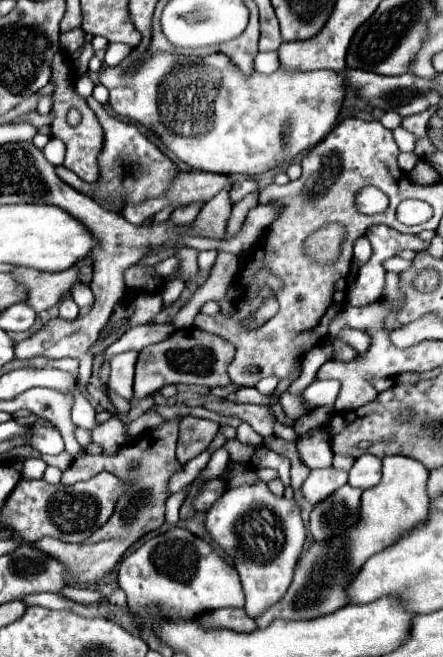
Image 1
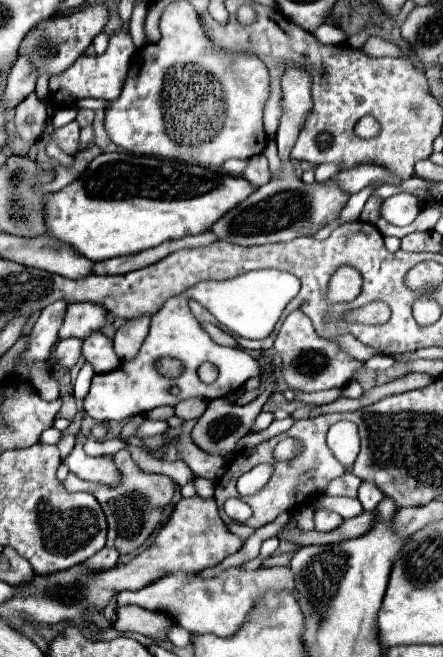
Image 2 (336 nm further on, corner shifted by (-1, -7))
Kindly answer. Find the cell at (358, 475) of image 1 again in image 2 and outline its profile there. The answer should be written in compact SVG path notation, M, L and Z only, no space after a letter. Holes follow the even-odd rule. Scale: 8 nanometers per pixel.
M363 482L359 488L359 502L363 504L365 510L375 510L377 504L383 500L383 492L371 482Z

